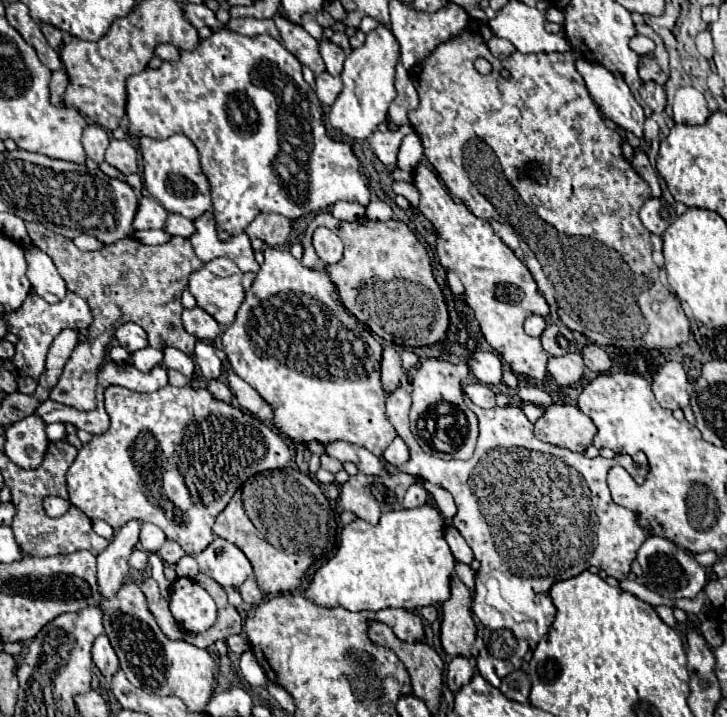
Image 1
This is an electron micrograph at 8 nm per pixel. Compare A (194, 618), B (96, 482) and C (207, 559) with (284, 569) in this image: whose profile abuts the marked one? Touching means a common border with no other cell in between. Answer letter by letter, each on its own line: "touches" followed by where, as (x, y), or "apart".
A: apart
B: touches (239, 489)
C: touches (239, 550)

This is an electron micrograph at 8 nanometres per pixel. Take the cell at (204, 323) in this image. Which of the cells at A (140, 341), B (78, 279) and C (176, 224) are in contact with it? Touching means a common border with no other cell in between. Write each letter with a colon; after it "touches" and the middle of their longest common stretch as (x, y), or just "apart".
A: apart
B: touches (185, 328)
C: apart

